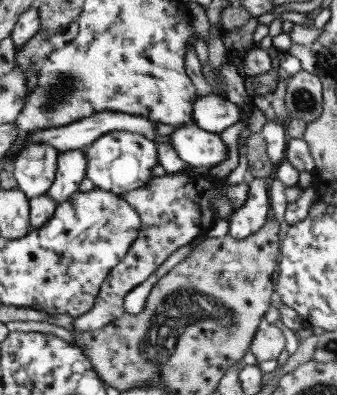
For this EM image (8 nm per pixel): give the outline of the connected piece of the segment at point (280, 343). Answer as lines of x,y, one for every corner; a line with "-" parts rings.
278,322
261,327
255,338
252,352
257,357
259,363
269,360
276,360
285,352
287,348
287,336
283,328
279,328

